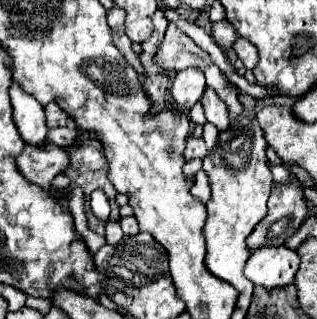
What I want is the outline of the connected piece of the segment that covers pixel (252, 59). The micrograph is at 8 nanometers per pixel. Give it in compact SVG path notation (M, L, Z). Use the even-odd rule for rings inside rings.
M238 38L234 44L234 52L238 54L238 58L244 62L246 70L252 70L258 62L258 50L246 40L246 38Z

